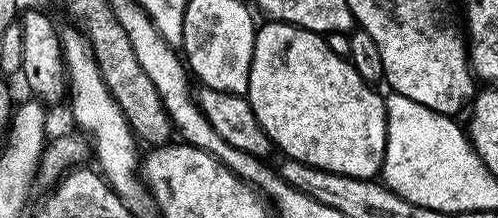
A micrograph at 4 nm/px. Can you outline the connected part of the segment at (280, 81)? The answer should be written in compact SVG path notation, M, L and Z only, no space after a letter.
M267 20L264 23L255 31L245 97L261 128L265 128L272 147L278 153L280 150L280 155L304 162L313 168L325 168L325 172L374 179L382 171L387 143L387 104L384 95L379 95L372 83L361 80L350 61L337 56L337 52L329 48L324 35L288 22Z

